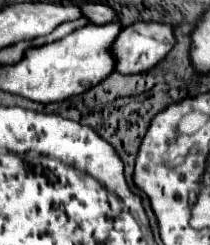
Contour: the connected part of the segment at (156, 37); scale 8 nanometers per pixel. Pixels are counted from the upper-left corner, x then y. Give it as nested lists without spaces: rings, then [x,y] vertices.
[[[150,21],[128,25],[114,43],[114,53],[118,53],[118,73],[146,73],[164,61],[174,45],[176,35],[170,23]]]

